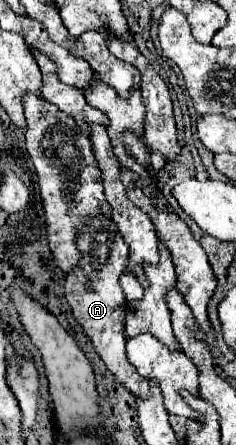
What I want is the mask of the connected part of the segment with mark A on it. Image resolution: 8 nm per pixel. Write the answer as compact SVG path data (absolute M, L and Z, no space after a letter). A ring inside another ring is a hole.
M93 218L87 226L81 228L77 246L81 248L81 264L77 272L71 272L65 280L65 298L69 308L73 310L75 320L83 326L85 334L91 338L97 354L105 362L105 366L115 374L115 378L135 396L135 398L147 398L149 396L149 382L141 380L137 372L133 372L133 364L127 360L125 352L125 296L119 284L119 276L125 270L127 260L127 244L121 240L121 234L117 232L117 226L111 218ZM85 286L91 286L91 290L85 290Z

